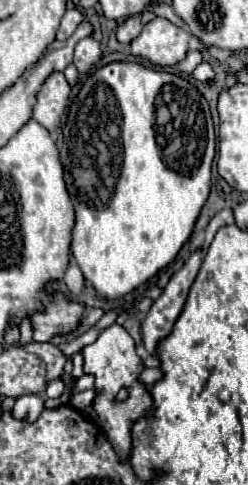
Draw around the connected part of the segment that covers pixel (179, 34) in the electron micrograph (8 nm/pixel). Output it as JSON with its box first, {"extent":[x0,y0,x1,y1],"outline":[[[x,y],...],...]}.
{"extent":[131,16,191,66],"outline":[[[155,16],[143,26],[143,32],[131,42],[131,54],[157,66],[179,64],[189,50],[191,32],[175,26],[167,18]]]}

